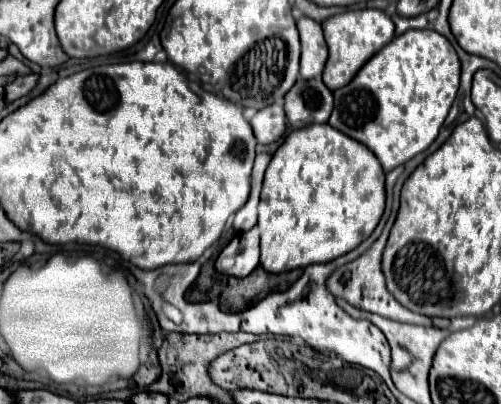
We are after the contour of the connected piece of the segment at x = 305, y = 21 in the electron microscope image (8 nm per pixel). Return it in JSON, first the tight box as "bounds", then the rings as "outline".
{"bounds":[297,18,329,80],"outline":[[[301,18],[297,20],[297,28],[301,34],[301,76],[311,80],[311,78],[319,78],[323,74],[327,56],[329,56],[329,48],[327,42],[323,38],[323,28],[321,24],[317,24],[311,18]]]}

